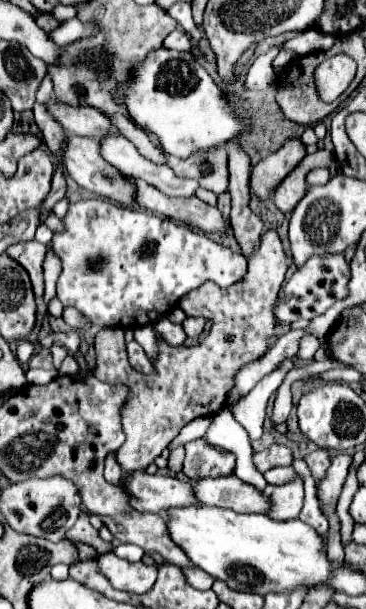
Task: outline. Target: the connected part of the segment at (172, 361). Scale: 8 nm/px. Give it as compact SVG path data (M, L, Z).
M272 228L264 230L258 248L248 260L248 276L240 284L220 288L214 282L206 282L178 301L178 307L187 316L212 320L212 330L208 338L192 348L172 348L164 340L158 340L160 354L154 362L156 374L136 372L128 364L122 328L102 328L96 334L96 378L112 386L122 384L128 388L128 402L122 410L126 442L116 452L116 460L124 472L144 470L178 436L182 426L198 416L216 414L226 404L228 392L234 386L234 374L240 366L260 358L268 350L268 340L274 336L278 324L272 304L284 282L286 268L286 254L278 232Z

